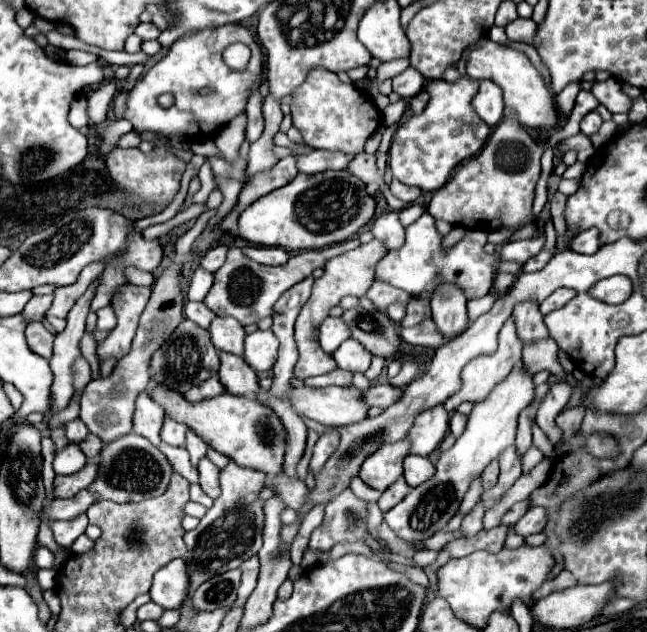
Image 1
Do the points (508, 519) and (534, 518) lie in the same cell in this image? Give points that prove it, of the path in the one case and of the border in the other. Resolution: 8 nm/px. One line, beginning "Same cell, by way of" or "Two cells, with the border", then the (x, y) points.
Two cells, with the border (514, 525), (532, 506)

